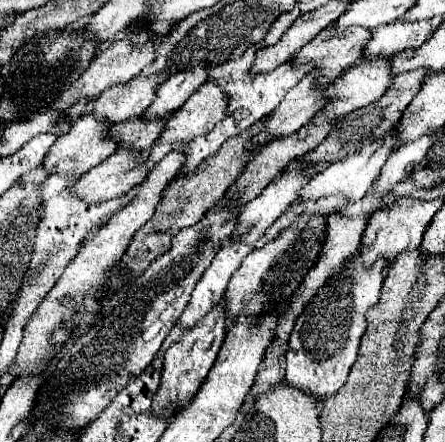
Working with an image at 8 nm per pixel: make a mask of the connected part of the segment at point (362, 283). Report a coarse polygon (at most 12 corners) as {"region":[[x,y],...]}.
{"region":[[355,253],[297,317],[285,381],[345,385],[383,269]]}

